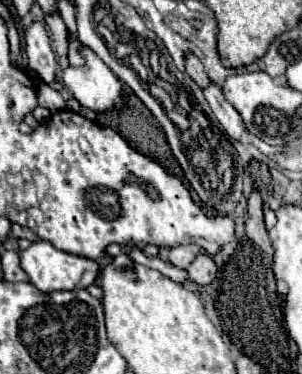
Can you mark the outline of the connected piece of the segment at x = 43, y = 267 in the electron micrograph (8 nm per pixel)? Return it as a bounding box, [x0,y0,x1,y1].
[19,240,99,292]

